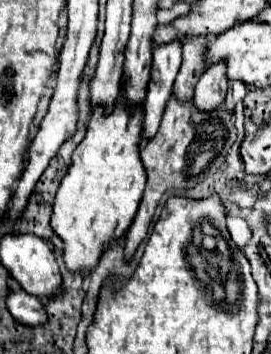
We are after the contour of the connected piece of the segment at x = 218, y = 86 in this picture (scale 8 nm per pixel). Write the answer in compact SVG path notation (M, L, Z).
M217 62L207 66L207 70L201 74L197 86L195 86L195 104L201 110L209 110L219 106L225 100L227 94L227 70L225 62Z

